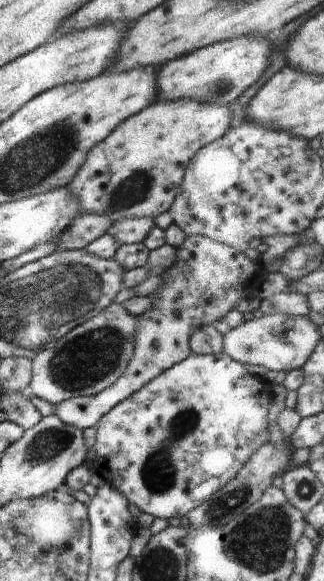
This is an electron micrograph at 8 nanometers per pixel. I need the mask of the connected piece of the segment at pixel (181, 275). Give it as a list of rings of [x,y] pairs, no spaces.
[[[190,236],[176,251],[179,254],[176,263],[161,276],[160,287],[149,295],[152,307],[137,317],[135,349],[124,375],[93,397],[72,397],[54,405],[54,415],[60,421],[82,431],[96,426],[112,407],[189,357],[188,341],[196,327],[222,320],[228,311],[234,310],[241,298],[255,297],[258,287],[264,282],[266,267],[262,261],[250,261],[244,252],[224,243]]]

